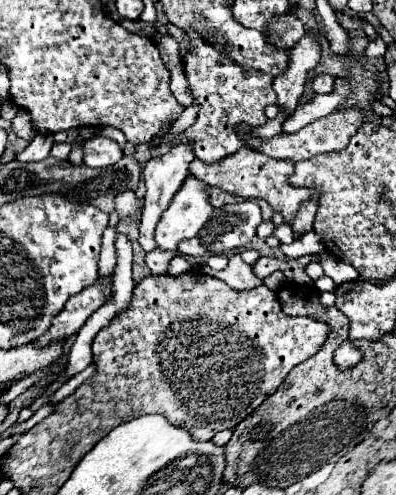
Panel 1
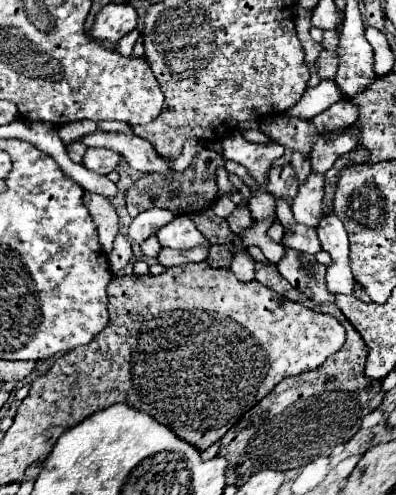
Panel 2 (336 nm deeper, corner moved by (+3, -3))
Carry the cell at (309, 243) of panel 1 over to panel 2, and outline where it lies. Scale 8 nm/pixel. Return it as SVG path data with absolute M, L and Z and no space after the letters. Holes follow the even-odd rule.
M310 173L300 185L296 201L292 201L292 213L298 223L316 227L322 217L322 197L324 197L324 175Z

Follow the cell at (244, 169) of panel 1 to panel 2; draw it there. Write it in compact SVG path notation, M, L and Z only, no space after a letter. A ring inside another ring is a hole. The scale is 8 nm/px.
M96 129L94 133L88 133L82 137L82 143L86 147L106 147L110 151L120 153L128 165L140 173L170 173L170 161L160 159L150 143L146 139L140 139L138 135L124 135L124 133L108 133Z

